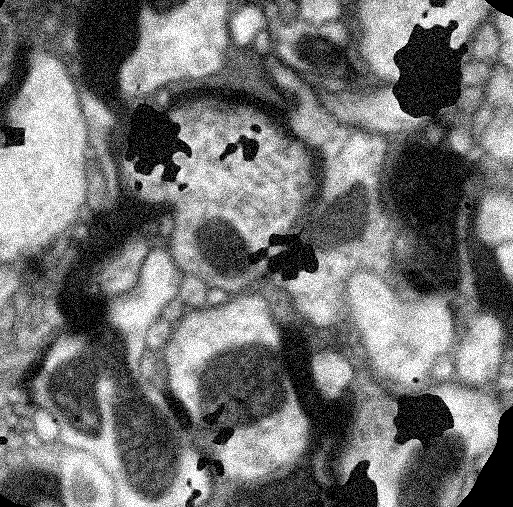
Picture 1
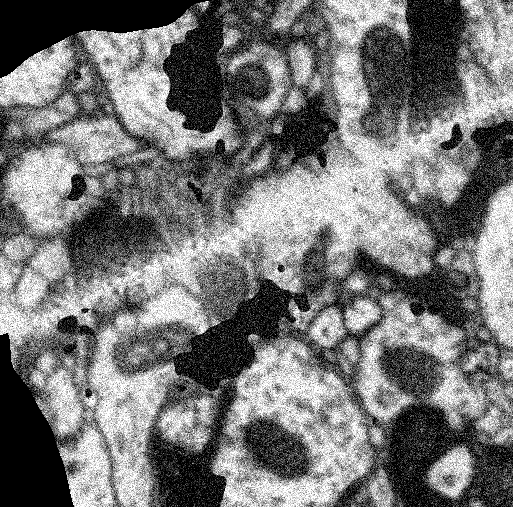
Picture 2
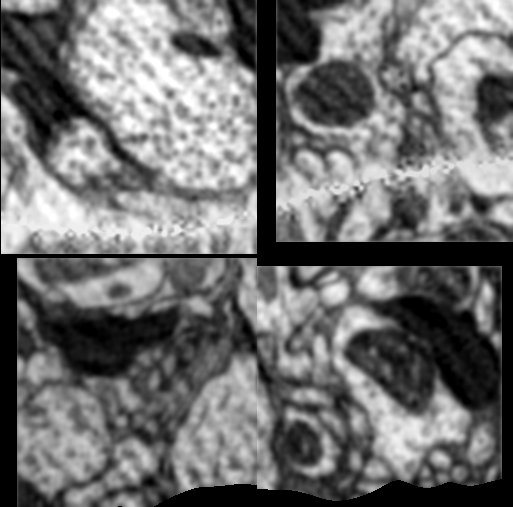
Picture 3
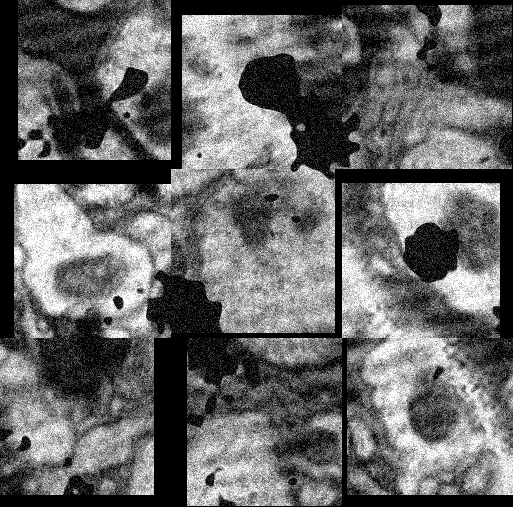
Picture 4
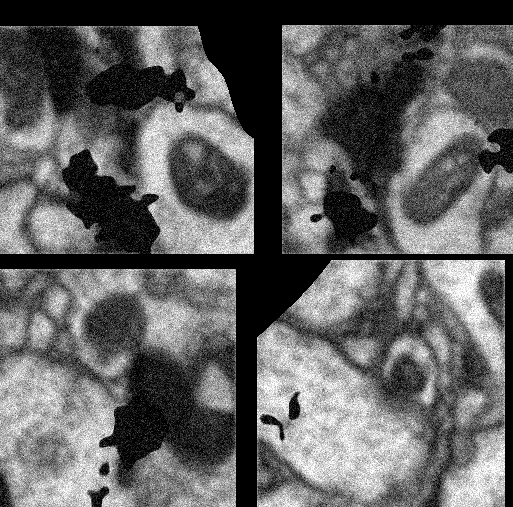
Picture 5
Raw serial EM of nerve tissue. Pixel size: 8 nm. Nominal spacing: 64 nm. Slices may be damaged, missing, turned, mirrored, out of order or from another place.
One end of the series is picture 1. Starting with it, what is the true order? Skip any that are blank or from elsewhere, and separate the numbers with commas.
1, 4, 2, 5, 3

